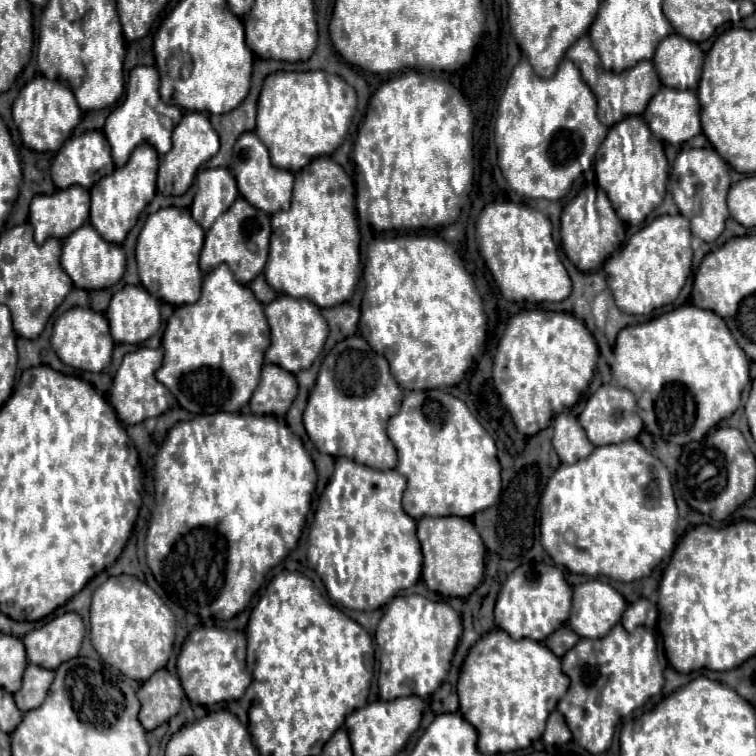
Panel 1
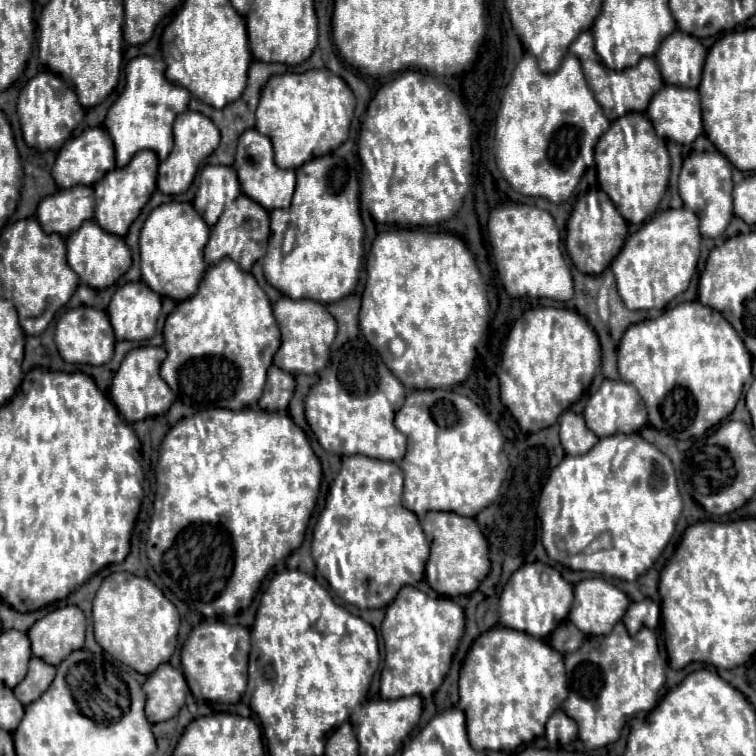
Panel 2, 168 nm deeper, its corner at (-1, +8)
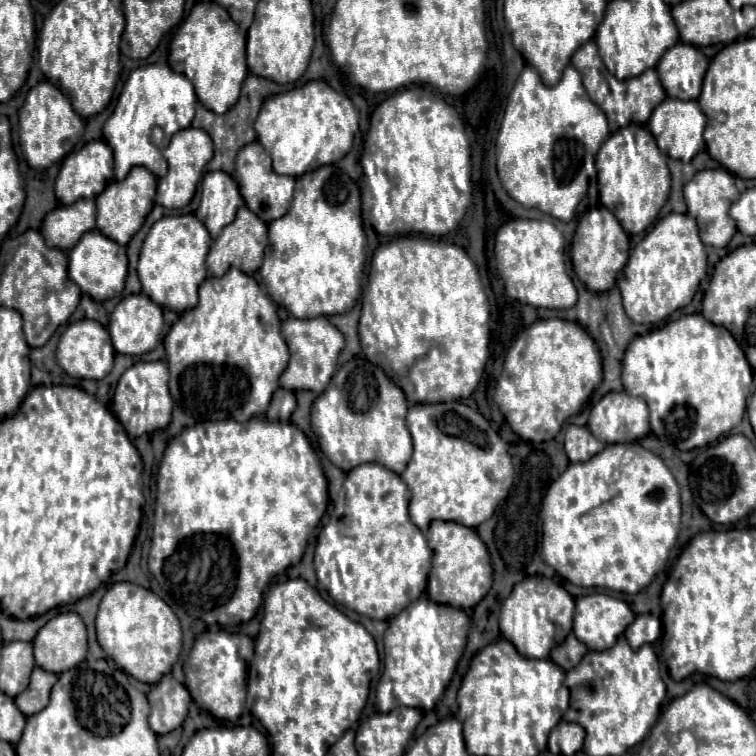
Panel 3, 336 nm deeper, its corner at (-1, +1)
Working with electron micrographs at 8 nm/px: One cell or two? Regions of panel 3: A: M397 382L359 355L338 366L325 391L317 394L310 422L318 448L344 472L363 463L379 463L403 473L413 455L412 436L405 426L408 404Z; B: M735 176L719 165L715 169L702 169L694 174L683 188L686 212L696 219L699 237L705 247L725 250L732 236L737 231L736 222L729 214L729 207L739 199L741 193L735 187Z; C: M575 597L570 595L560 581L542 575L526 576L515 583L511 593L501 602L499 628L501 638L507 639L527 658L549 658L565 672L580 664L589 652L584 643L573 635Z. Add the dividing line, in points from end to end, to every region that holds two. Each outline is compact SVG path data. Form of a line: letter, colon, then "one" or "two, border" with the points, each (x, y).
A: one
B: one
C: two, border (572, 632), (548, 653), (549, 657)

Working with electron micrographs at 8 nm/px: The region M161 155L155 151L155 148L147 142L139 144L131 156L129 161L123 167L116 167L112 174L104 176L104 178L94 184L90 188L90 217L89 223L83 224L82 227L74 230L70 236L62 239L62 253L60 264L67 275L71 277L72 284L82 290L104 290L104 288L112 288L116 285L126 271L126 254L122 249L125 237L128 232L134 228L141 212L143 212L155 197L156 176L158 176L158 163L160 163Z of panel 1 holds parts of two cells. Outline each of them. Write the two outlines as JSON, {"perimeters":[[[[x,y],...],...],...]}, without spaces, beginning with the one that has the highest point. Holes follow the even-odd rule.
{"perimeters":[[[[147,142],[139,144],[129,161],[123,167],[116,167],[112,174],[94,184],[90,188],[90,217],[92,228],[105,240],[112,244],[123,244],[128,232],[134,228],[141,212],[143,212],[155,197],[156,176],[161,155]]],[[[89,222],[74,230],[67,238],[62,239],[60,264],[65,273],[71,277],[74,287],[89,292],[98,291],[112,288],[123,279],[126,271],[125,255],[121,245],[112,244],[103,239]]]]}

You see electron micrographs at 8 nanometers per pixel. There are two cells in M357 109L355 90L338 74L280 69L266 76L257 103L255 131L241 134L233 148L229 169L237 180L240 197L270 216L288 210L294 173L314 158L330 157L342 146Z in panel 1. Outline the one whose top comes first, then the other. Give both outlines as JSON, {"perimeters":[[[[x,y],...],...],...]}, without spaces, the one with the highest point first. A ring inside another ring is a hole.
{"perimeters":[[[[277,70],[273,72],[273,74],[269,74],[269,76],[265,77],[263,81],[263,87],[261,88],[261,94],[259,94],[259,101],[257,103],[257,113],[256,113],[256,127],[254,133],[257,134],[258,138],[266,144],[268,152],[270,152],[270,159],[273,165],[276,168],[282,168],[282,170],[288,170],[291,173],[297,173],[297,171],[301,170],[301,168],[307,167],[307,164],[310,164],[314,158],[319,157],[330,157],[337,148],[342,146],[342,143],[345,142],[348,138],[348,130],[352,121],[355,120],[353,118],[353,112],[357,114],[358,109],[358,97],[356,95],[355,90],[350,84],[347,84],[341,76],[338,74],[331,74],[328,72],[324,72],[324,70],[309,70],[307,72],[285,72],[285,70]]],[[[254,131],[244,132],[236,140],[229,169],[232,176],[237,180],[236,184],[240,197],[247,200],[255,208],[259,208],[259,211],[271,216],[280,210],[288,210],[290,207],[294,173],[276,168],[273,165],[266,144],[263,144]]]]}

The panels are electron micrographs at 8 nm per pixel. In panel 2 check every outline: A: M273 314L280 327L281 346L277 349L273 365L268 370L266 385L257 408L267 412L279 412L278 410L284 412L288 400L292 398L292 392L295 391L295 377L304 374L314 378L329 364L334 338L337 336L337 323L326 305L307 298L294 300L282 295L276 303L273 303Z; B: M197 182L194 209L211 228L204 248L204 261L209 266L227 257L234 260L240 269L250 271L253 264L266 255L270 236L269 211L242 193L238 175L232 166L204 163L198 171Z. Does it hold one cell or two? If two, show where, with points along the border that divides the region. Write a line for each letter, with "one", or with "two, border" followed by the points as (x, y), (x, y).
A: two, border (273, 365), (275, 364), (295, 376)
B: two, border (241, 193), (224, 208), (211, 228)

